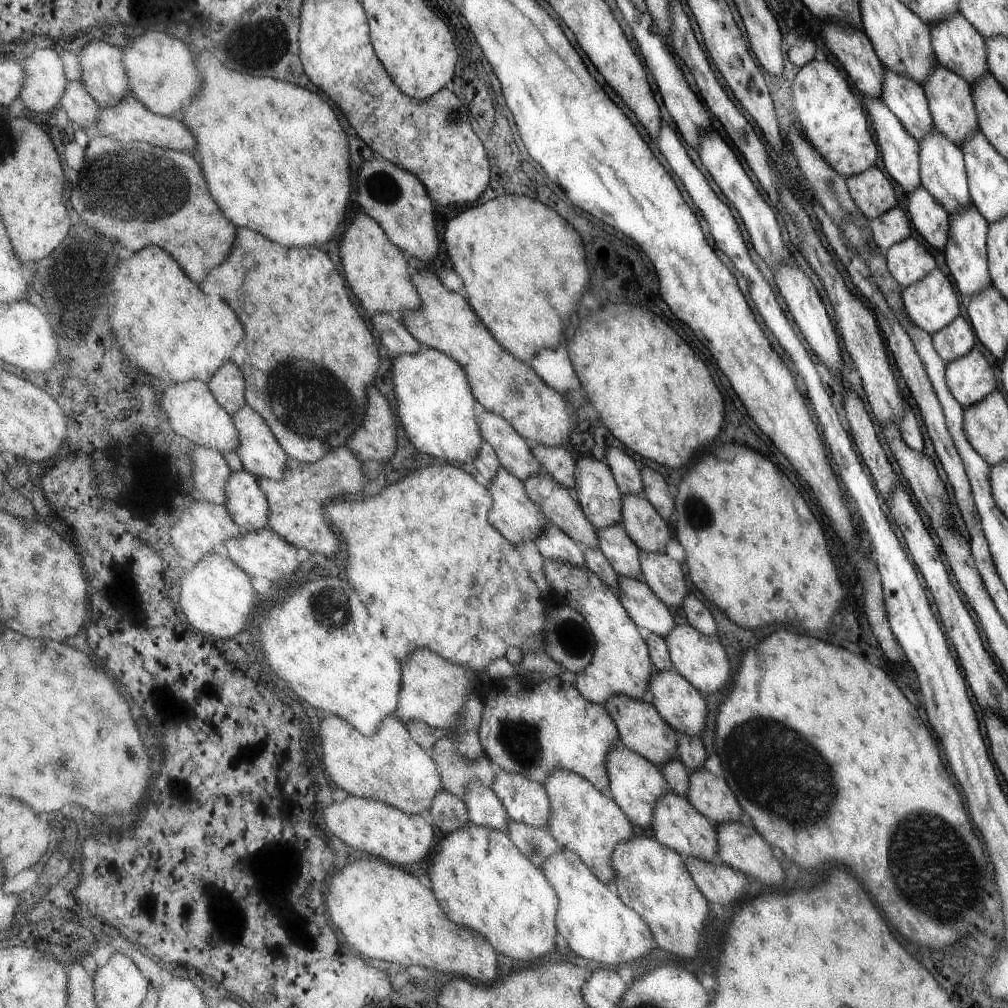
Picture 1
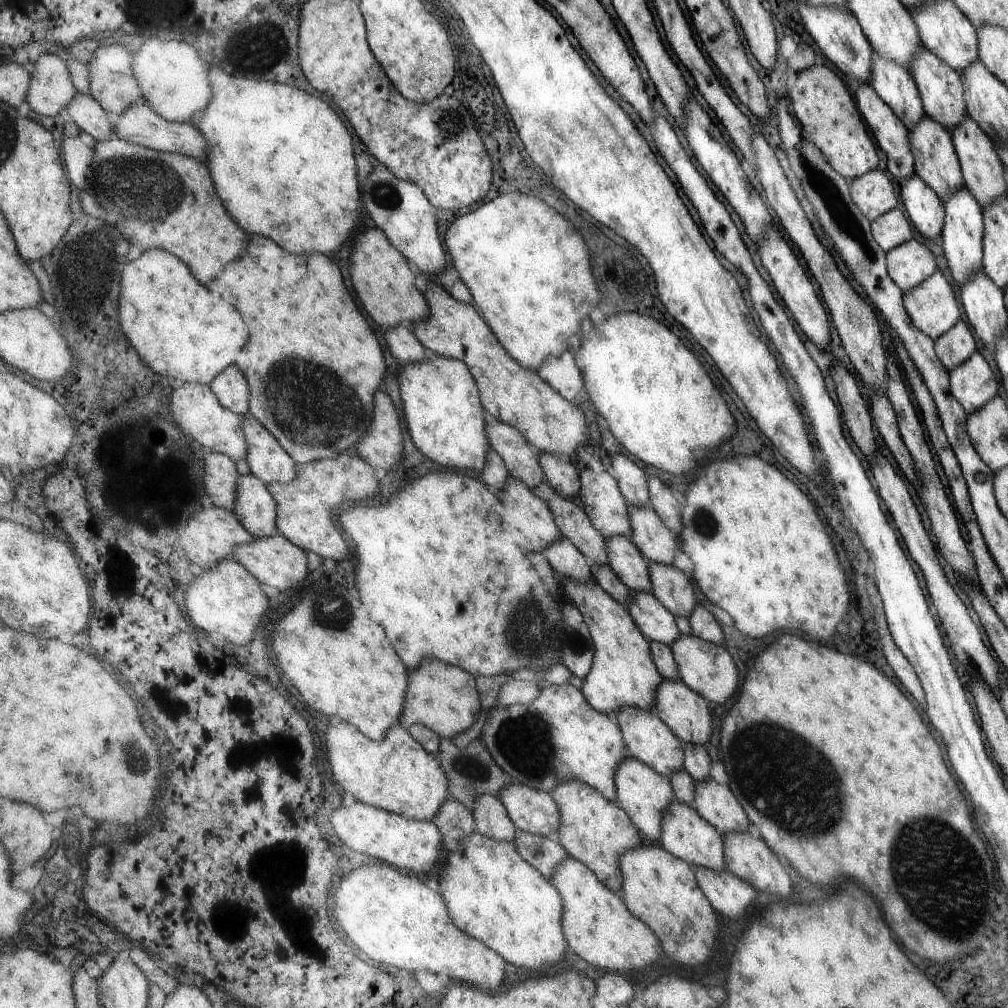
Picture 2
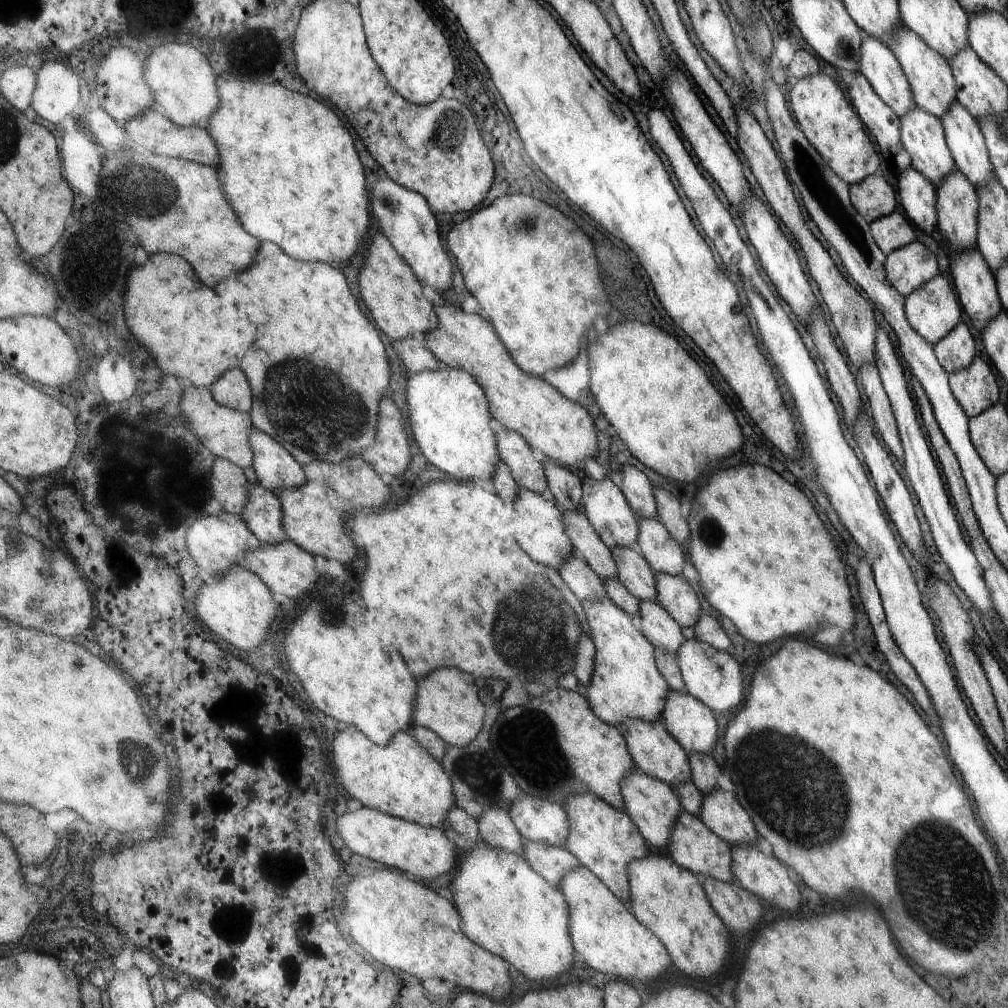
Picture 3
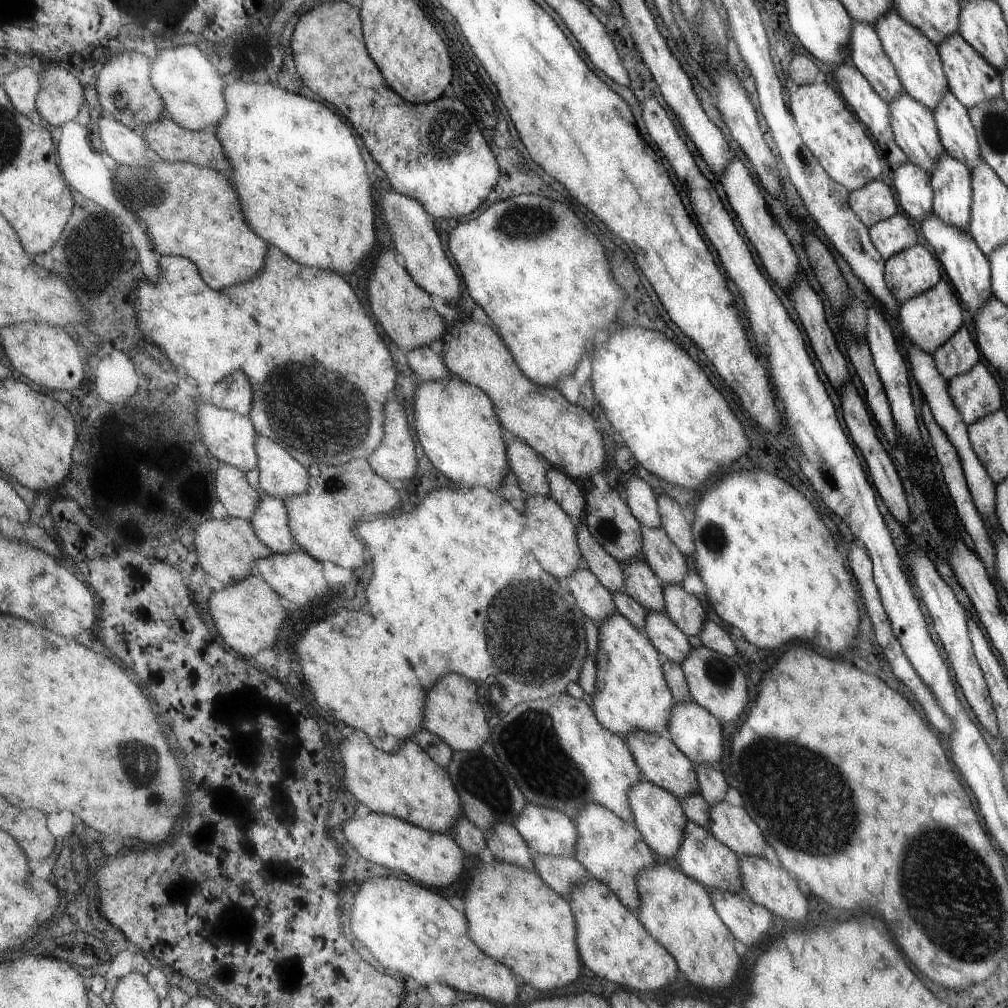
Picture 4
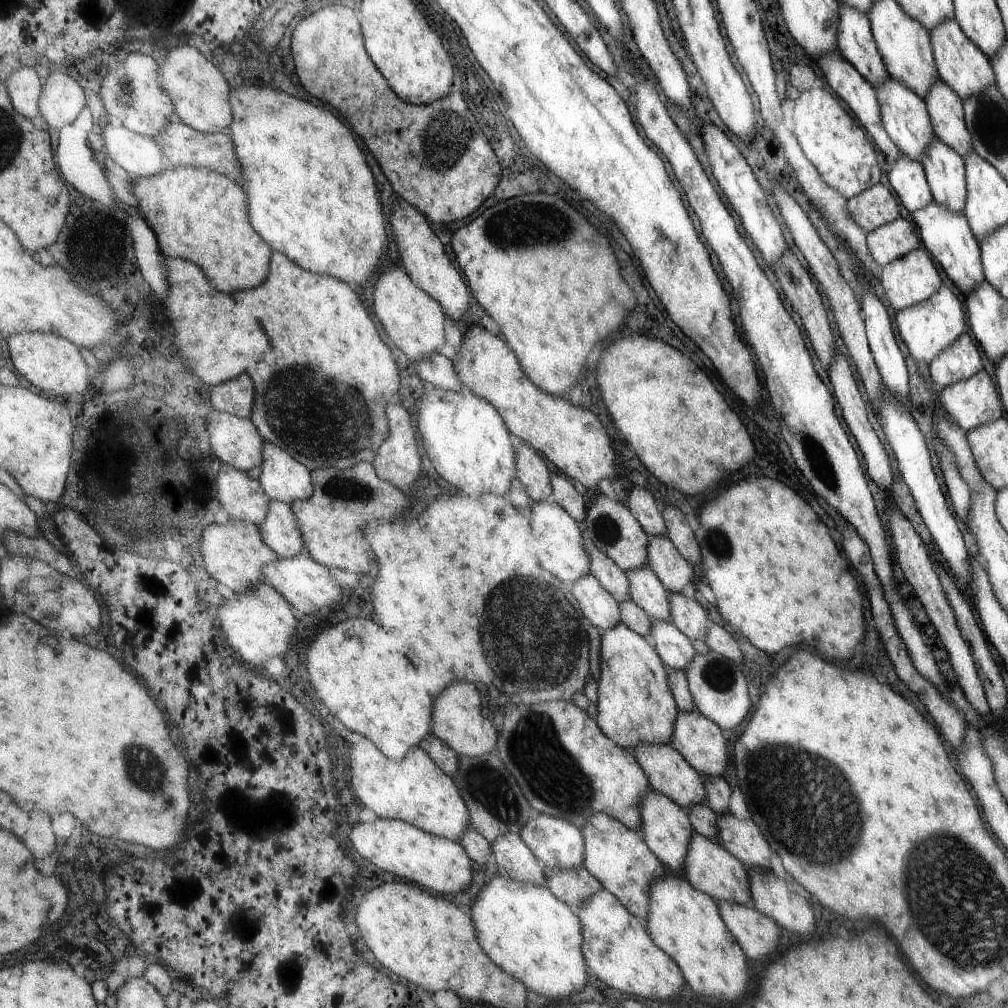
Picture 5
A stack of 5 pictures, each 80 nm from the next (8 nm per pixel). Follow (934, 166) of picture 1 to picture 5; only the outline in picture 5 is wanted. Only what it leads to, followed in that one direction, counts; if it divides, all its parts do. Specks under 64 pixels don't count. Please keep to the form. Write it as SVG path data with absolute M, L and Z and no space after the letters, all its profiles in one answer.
M888 76L881 85L871 86L880 102L880 113L882 114L884 128L890 139L901 150L901 154L906 154L911 160L920 164L920 159L924 156L928 145L931 145L935 138L925 100L917 96L913 90L907 88L907 85L896 81L891 76Z

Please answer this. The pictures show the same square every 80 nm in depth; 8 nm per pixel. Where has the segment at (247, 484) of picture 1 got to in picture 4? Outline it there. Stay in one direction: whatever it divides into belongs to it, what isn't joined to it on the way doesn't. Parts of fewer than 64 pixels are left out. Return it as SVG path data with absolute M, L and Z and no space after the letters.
M263 492L251 522L259 538L275 553L299 550L300 544L290 527L290 512L283 499Z

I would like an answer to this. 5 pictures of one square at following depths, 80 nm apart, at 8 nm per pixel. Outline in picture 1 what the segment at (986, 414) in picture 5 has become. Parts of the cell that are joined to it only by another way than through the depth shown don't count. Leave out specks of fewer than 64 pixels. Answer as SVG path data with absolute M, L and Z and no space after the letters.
M970 348L965 355L946 363L945 377L947 388L963 408L989 395L996 379L977 348Z

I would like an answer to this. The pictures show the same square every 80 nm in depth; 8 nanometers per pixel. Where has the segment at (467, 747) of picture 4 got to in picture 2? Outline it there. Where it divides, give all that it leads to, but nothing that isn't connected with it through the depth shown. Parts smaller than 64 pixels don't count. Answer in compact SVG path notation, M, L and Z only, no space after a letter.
M429 659L427 664L419 664L419 668L411 672L411 682L406 688L405 706L397 722L406 730L411 724L422 724L440 737L451 739L454 734L469 728L475 722L477 710L479 698L475 692L473 675L458 666Z

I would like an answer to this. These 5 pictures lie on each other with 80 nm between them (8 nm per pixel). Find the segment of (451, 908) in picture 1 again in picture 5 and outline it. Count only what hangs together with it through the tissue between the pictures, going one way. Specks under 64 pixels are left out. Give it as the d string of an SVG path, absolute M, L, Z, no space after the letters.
M503 873L495 875L473 900L471 920L475 920L477 940L483 944L483 952L499 968L507 968L511 976L519 976L527 984L527 990L545 998L563 998L585 984L582 923L571 906L559 900L545 885L513 880Z

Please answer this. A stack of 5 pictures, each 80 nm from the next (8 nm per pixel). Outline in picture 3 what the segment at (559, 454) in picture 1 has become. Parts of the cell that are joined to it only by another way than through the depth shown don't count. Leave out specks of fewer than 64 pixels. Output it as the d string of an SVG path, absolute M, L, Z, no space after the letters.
M542 457L544 460L546 483L551 499L557 504L559 509L575 509L581 502L582 484L575 474L571 474L567 467L551 462L549 458Z

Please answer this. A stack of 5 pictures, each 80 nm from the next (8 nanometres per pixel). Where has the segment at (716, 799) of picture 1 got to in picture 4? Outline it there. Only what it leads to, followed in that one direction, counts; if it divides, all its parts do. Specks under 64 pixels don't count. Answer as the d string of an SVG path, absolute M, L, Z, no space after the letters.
M719 801L708 808L706 828L721 844L729 847L738 857L763 857L766 840L759 827L741 806Z

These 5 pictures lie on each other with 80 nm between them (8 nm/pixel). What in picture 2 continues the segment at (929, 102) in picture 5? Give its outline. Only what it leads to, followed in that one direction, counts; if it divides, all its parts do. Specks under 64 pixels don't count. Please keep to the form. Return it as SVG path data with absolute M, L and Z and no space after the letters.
M969 116L961 119L956 128L949 132L951 132L955 152L961 164L964 186L970 190L980 207L985 209L999 197L1006 197L1005 169L1002 167L1002 161L998 158L993 140Z

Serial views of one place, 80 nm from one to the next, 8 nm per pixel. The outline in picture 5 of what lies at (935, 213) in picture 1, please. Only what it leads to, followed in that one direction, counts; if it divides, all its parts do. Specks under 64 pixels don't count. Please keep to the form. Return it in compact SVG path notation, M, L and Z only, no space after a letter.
M900 154L892 162L887 178L891 188L898 194L899 202L910 214L932 202L933 192L922 165L906 154Z

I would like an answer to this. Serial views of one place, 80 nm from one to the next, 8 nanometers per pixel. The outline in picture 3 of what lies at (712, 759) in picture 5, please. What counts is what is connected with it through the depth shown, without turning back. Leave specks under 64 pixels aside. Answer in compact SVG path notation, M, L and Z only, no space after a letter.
M671 690L667 693L667 704L663 705L659 719L688 755L710 754L717 734L717 722L713 712L699 699L687 692Z

